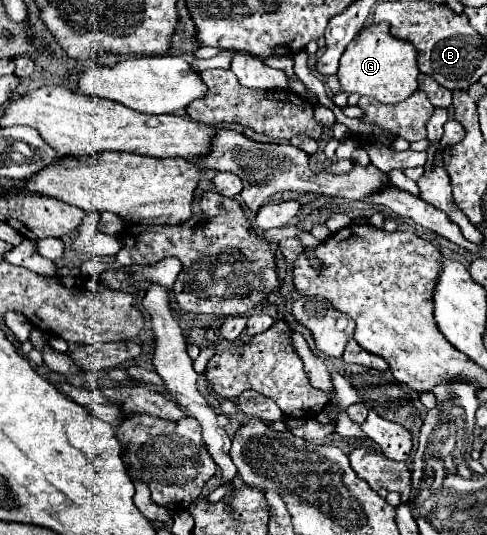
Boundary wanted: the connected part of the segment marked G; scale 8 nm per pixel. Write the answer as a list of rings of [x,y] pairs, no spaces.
[[[369,23],[359,31],[353,43],[347,45],[337,77],[347,93],[371,95],[377,97],[381,103],[401,103],[411,93],[417,91],[417,49],[403,39],[397,39],[389,31],[389,23]]]

